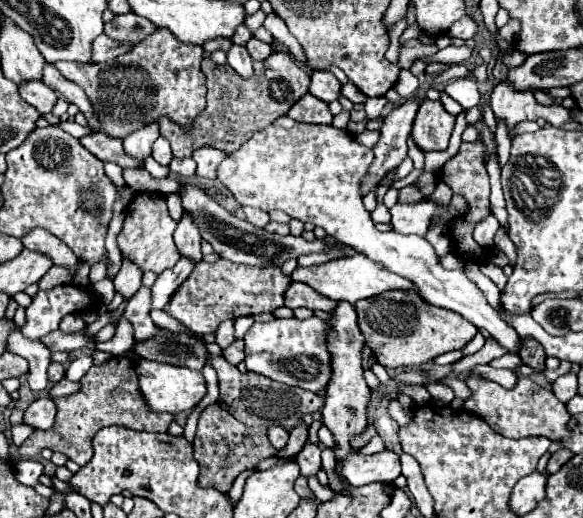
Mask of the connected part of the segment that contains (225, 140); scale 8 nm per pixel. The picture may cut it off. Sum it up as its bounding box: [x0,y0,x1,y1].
[160,51,310,157]

